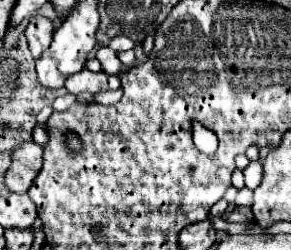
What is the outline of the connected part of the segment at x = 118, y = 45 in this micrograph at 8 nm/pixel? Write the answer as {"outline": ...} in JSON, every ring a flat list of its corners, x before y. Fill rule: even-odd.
{"outline":[[118,35,118,37,110,39,110,43,108,43,108,47,110,47,112,51,116,51,116,53,128,51,128,49,132,49,134,45,136,45,136,43,134,43,130,37,126,37,126,35]]}

